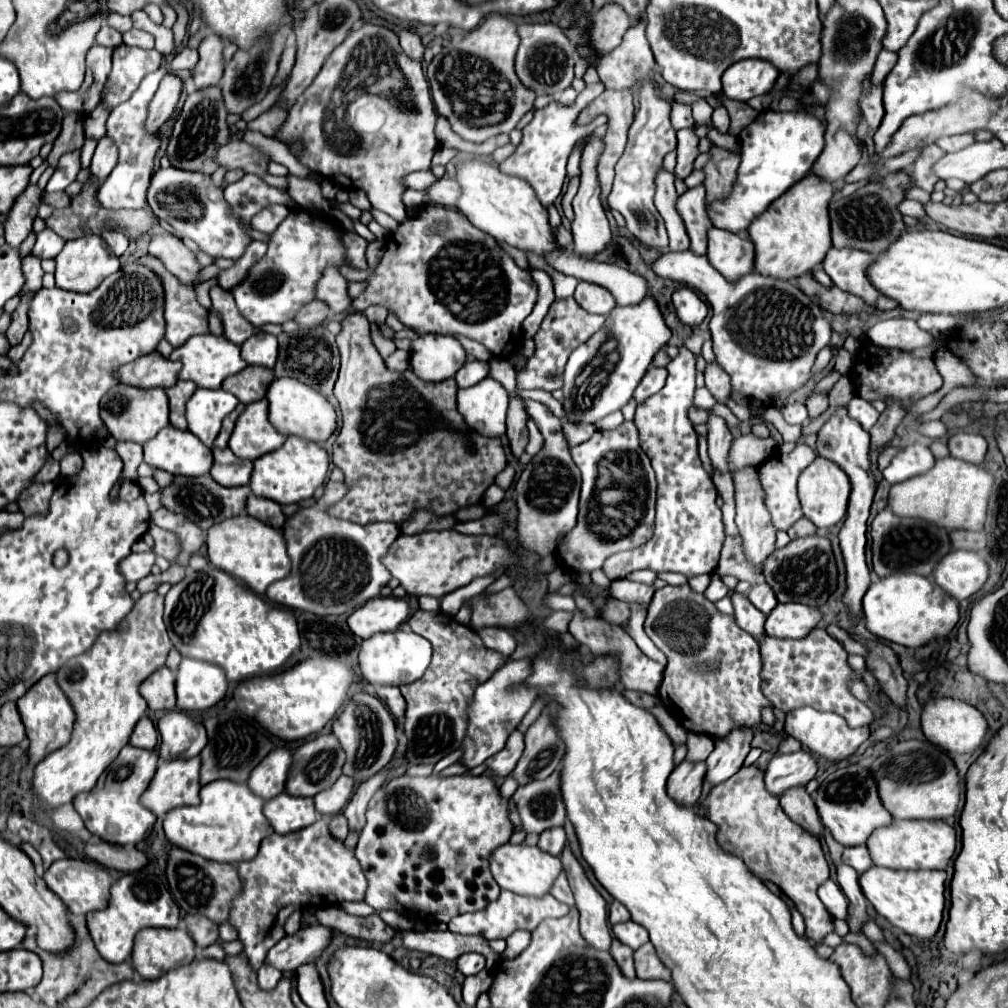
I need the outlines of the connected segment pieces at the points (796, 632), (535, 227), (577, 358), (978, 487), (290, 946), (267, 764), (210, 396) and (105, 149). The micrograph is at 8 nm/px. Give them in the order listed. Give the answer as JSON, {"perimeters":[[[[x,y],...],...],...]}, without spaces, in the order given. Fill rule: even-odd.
{"perimeters":[[[[778,603],[772,609],[772,613],[766,617],[764,629],[766,629],[766,635],[774,635],[776,639],[802,639],[818,625],[820,619],[822,619],[822,613],[816,607],[806,607],[802,603]]],[[[466,159],[456,163],[454,181],[460,185],[456,209],[462,215],[466,215],[466,219],[474,227],[492,235],[496,241],[504,241],[518,249],[534,251],[536,255],[542,255],[542,251],[546,253],[556,247],[556,241],[548,225],[548,215],[536,199],[534,189],[524,179],[502,173],[496,163]]],[[[650,295],[638,303],[638,307],[616,307],[608,315],[604,327],[588,343],[580,345],[566,363],[562,387],[566,421],[594,425],[606,415],[620,411],[632,399],[632,393],[646,375],[654,355],[668,343],[670,335],[672,333]]],[[[948,455],[944,459],[936,459],[934,467],[924,475],[892,485],[888,505],[902,517],[920,517],[944,529],[982,531],[992,485],[994,477],[986,469]]],[[[314,925],[300,929],[296,935],[280,939],[266,955],[266,963],[278,971],[296,971],[304,963],[312,963],[330,941],[330,929]]],[[[276,747],[270,755],[252,771],[248,779],[248,787],[264,797],[266,801],[286,791],[288,771],[292,767],[292,753],[284,747]]],[[[196,389],[186,403],[190,433],[194,433],[204,445],[212,447],[212,441],[222,427],[222,419],[232,413],[238,403],[240,401],[224,389]]],[[[102,137],[96,145],[96,153],[94,153],[94,159],[92,159],[92,165],[90,165],[90,171],[98,177],[98,179],[106,179],[108,173],[112,171],[112,167],[118,165],[118,149],[116,145],[108,139],[108,137]]]]}

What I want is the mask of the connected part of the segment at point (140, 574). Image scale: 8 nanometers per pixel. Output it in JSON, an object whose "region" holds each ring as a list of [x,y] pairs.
{"region":[[[152,551],[146,553],[132,553],[120,563],[120,573],[126,577],[126,581],[140,581],[146,575],[150,575],[152,565],[156,563],[156,555]]]}

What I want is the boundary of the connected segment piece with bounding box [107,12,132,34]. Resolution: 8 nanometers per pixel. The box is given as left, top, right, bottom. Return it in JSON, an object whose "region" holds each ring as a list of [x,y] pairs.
{"region":[[[110,12],[107,18],[108,25],[119,31],[121,34],[124,34],[126,31],[129,31],[132,27],[132,20],[130,17],[125,19],[116,19],[116,13]]]}

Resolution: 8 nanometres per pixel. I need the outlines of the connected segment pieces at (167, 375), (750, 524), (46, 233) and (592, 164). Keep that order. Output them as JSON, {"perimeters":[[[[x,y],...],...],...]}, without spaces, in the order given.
{"perimeters":[[[[158,351],[150,355],[138,357],[138,361],[132,361],[124,367],[120,367],[118,375],[120,381],[126,385],[134,385],[140,389],[150,389],[150,387],[172,387],[178,381],[178,371],[182,363],[170,361],[162,357]]],[[[746,467],[738,473],[734,473],[732,477],[734,477],[734,487],[736,487],[736,525],[738,525],[738,531],[742,537],[744,555],[746,555],[748,563],[758,571],[758,577],[762,577],[762,563],[774,551],[776,531],[770,523],[770,513],[766,511],[766,505],[764,505],[764,493],[760,489],[756,467]]],[[[44,229],[42,233],[38,233],[32,255],[38,259],[52,259],[54,255],[58,255],[64,247],[64,239],[58,239],[58,235],[50,229]]],[[[590,139],[582,151],[582,161],[580,161],[580,187],[578,187],[578,195],[574,197],[574,221],[572,221],[572,235],[574,235],[574,251],[578,255],[594,255],[598,251],[602,251],[612,235],[610,235],[610,223],[606,219],[606,213],[600,205],[600,183],[598,183],[598,173],[596,173],[596,165],[598,159],[602,157],[604,151],[604,139]]]]}

